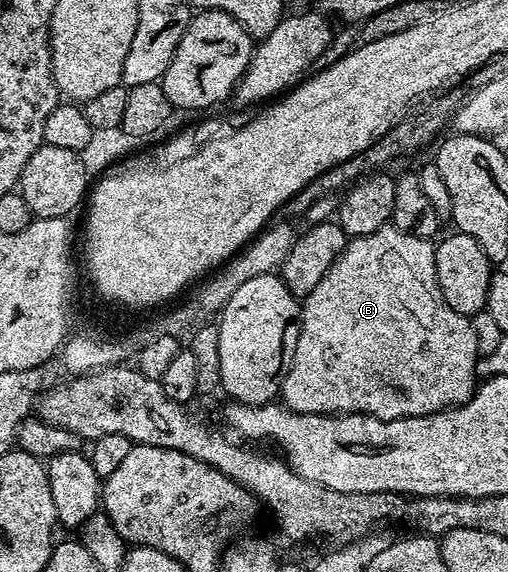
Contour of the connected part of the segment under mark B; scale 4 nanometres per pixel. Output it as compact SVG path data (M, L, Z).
M390 225L377 229L368 235L356 235L348 242L343 252L332 261L332 265L321 277L316 287L302 300L299 313L299 336L297 349L293 353L293 365L285 373L281 402L284 407L302 415L372 415L378 419L404 419L432 415L457 407L467 402L475 393L477 368L480 361L477 349L477 333L468 316L449 309L439 288L435 272L435 243L430 239L409 237L401 229Z

